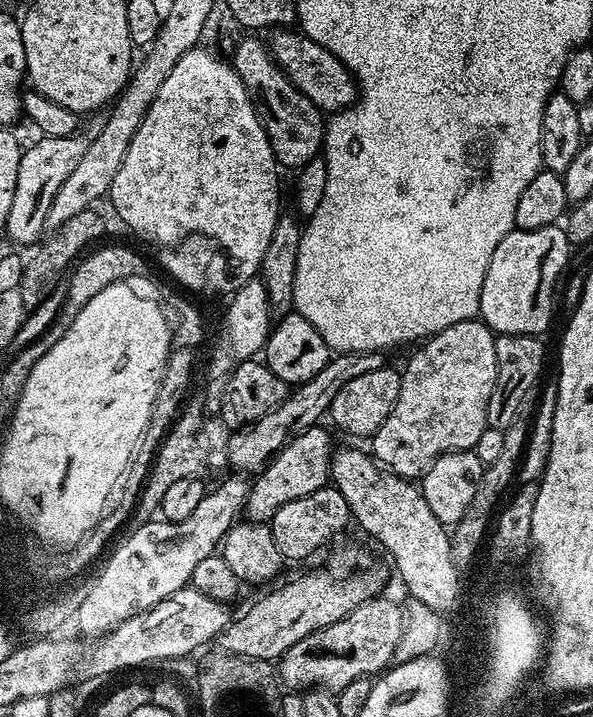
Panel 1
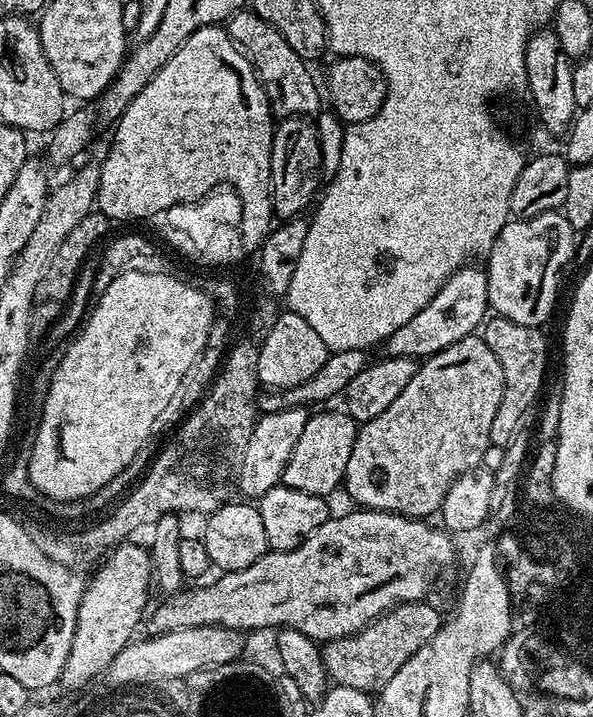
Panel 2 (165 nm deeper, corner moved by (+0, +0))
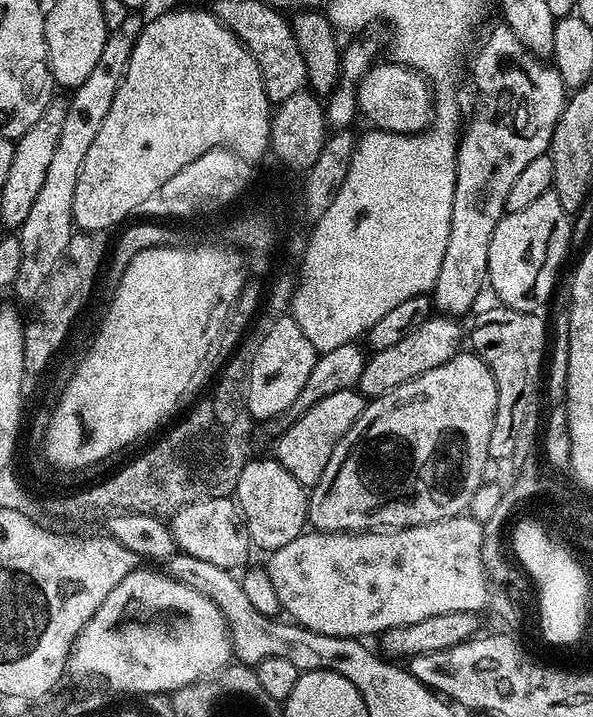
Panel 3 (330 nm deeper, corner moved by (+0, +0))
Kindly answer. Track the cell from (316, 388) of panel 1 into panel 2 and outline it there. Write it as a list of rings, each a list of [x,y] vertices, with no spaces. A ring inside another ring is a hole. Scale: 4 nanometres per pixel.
[[[465,266],[448,276],[447,282],[410,318],[410,322],[398,326],[394,334],[384,341],[382,348],[388,356],[410,358],[419,361],[454,346],[462,338],[473,335],[483,325],[489,315],[488,307],[488,273],[483,267]]]

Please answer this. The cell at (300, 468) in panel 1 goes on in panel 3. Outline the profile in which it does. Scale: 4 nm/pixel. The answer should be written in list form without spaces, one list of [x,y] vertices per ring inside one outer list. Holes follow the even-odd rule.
[[[355,387],[339,390],[338,394],[330,394],[330,398],[322,398],[322,402],[314,402],[294,426],[290,426],[275,441],[274,458],[300,484],[314,486],[322,478],[322,470],[326,470],[326,462],[330,462],[330,454],[334,454],[334,446],[346,434],[354,422],[364,412],[365,397],[361,396]]]

